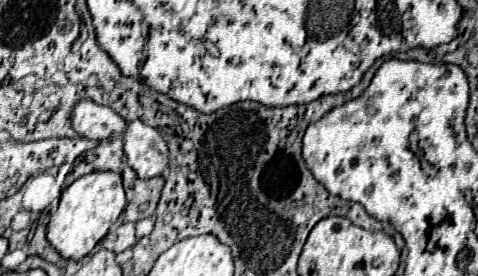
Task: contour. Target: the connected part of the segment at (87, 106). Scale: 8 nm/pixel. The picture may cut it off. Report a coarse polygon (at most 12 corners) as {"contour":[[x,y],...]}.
{"contour":[[89,99],[71,109],[81,137],[103,141],[127,127],[121,115]]}

